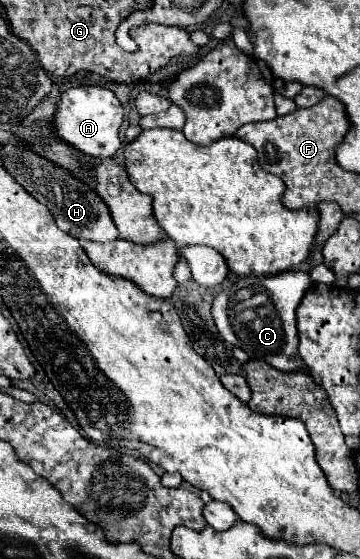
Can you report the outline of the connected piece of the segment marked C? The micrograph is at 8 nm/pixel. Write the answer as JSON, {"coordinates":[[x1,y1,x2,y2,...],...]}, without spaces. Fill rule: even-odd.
{"coordinates":[[287,271,273,277,235,277,225,283,223,291,215,297,211,315,217,331,233,347,249,353,251,359,263,359,279,371,305,369,297,353,295,309,311,287,311,279,303,271]]}

